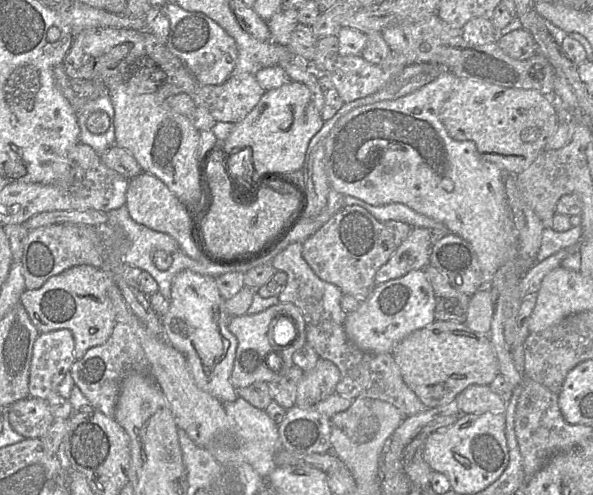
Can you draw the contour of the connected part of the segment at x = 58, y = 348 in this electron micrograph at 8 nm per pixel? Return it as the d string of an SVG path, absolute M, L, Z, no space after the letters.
M67 329L40 333L33 345L33 354L29 374L29 396L46 401L51 407L55 420L69 420L74 409L68 399L58 393L58 387L75 362L74 338Z

